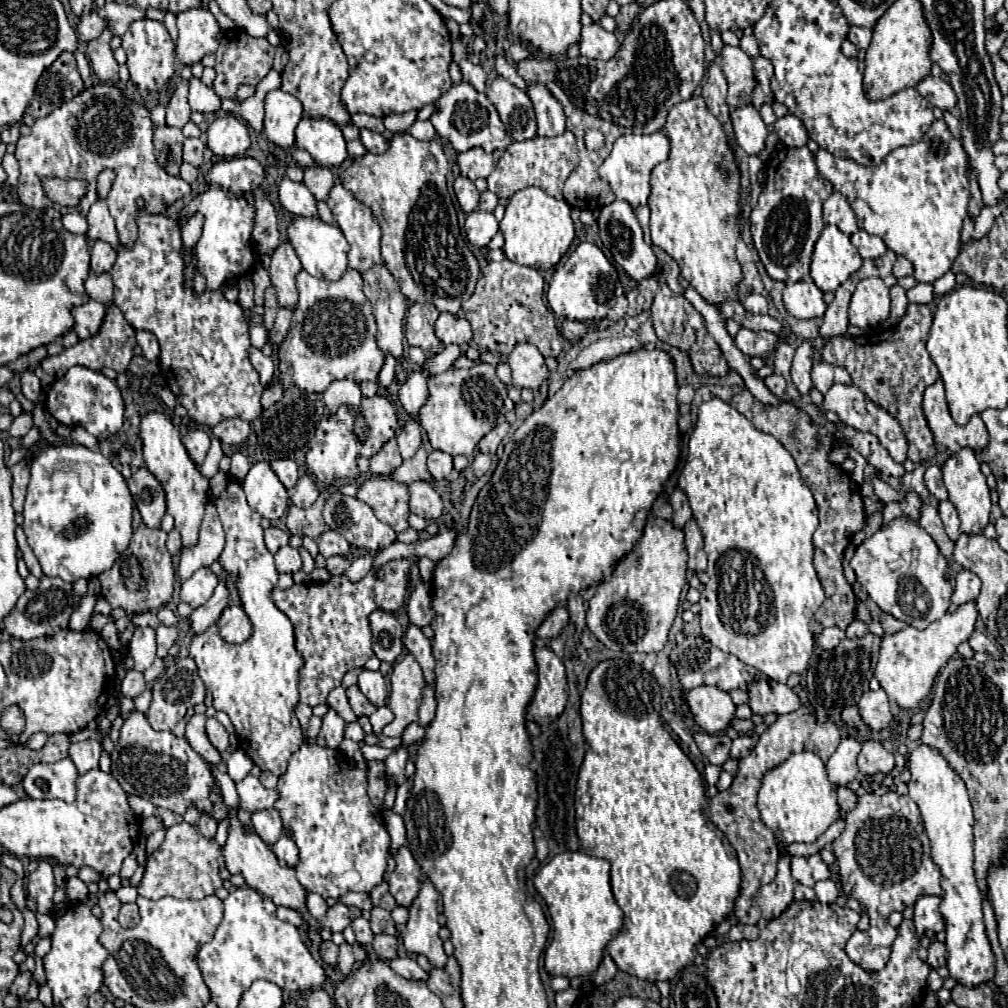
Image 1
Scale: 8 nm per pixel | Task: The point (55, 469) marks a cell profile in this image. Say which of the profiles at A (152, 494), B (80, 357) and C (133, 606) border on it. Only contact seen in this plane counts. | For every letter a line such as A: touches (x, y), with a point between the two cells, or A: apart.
A: touches (130, 493)
B: apart
C: touches (119, 555)

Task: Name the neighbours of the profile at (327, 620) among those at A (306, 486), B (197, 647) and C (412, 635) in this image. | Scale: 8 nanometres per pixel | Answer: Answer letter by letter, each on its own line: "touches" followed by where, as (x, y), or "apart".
A: apart
B: touches (294, 640)
C: apart

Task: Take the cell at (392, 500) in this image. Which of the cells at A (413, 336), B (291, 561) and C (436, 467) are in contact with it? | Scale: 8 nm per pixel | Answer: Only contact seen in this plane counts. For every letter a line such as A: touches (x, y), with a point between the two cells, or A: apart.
A: apart
B: apart
C: apart

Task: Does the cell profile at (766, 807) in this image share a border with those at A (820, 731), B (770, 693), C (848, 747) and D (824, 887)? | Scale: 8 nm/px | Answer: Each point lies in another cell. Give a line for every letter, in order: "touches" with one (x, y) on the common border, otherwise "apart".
A: touches (761, 785)
B: apart
C: touches (828, 776)
D: apart

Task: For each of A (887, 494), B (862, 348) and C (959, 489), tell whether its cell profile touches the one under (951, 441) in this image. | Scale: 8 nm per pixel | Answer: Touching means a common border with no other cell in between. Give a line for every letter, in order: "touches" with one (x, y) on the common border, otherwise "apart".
A: apart
B: touches (925, 415)
C: touches (966, 447)

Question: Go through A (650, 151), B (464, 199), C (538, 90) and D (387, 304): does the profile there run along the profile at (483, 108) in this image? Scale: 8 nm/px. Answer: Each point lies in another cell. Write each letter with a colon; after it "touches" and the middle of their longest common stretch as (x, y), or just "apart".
A: apart
B: apart
C: apart
D: apart

